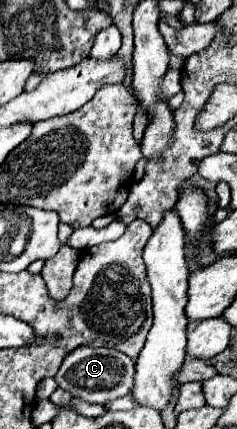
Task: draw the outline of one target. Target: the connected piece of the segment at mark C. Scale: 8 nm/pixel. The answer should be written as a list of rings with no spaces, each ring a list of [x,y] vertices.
[[[76,347],[74,351],[70,351],[70,355],[66,355],[66,361],[62,361],[54,379],[58,387],[72,393],[72,397],[86,403],[104,405],[110,399],[130,395],[130,387],[134,385],[134,371],[134,359],[122,355],[120,351],[114,351],[110,347]]]

